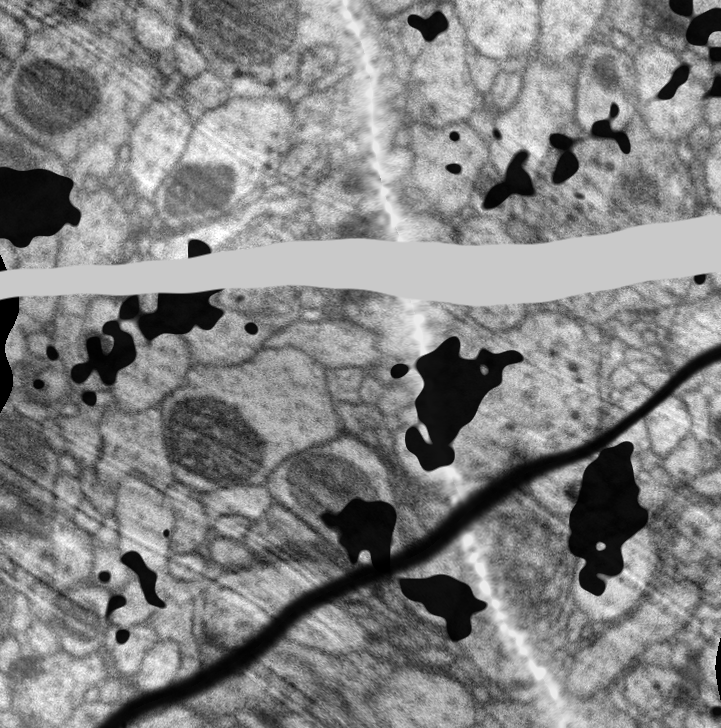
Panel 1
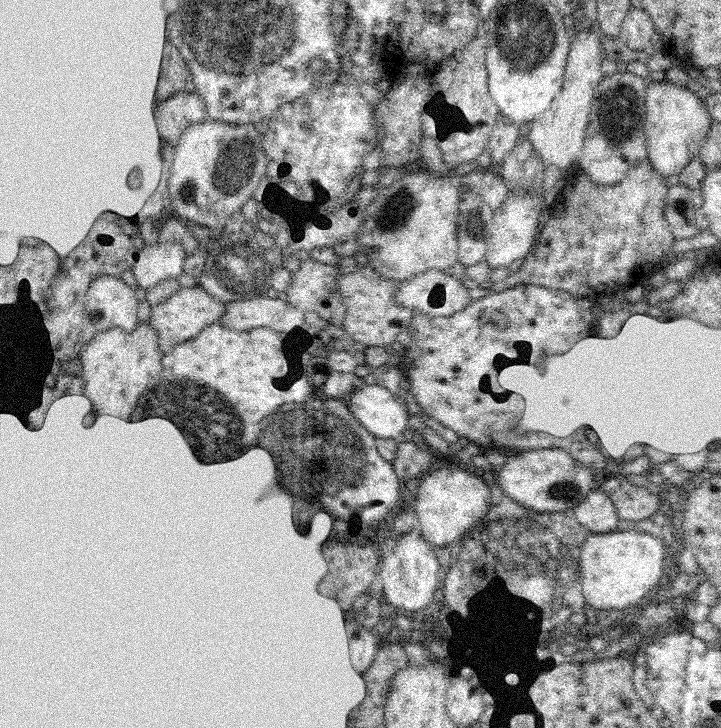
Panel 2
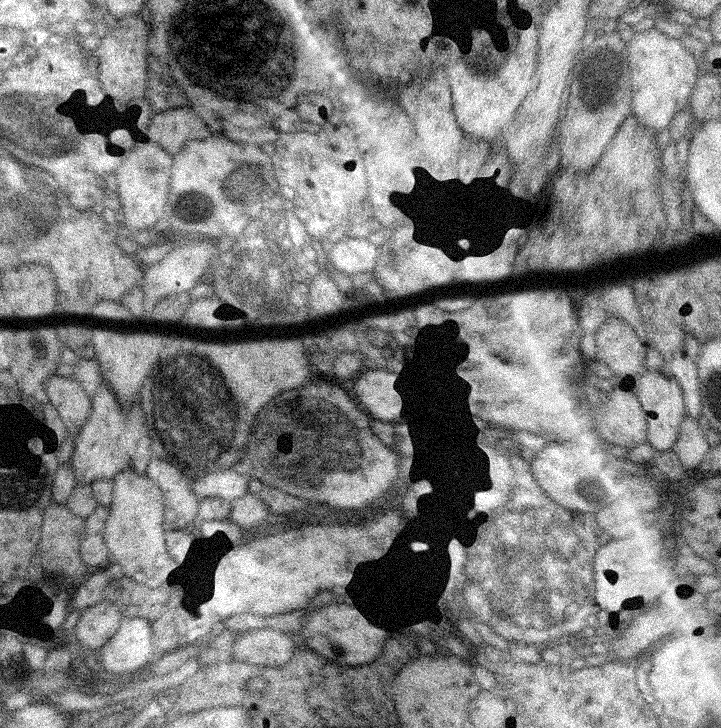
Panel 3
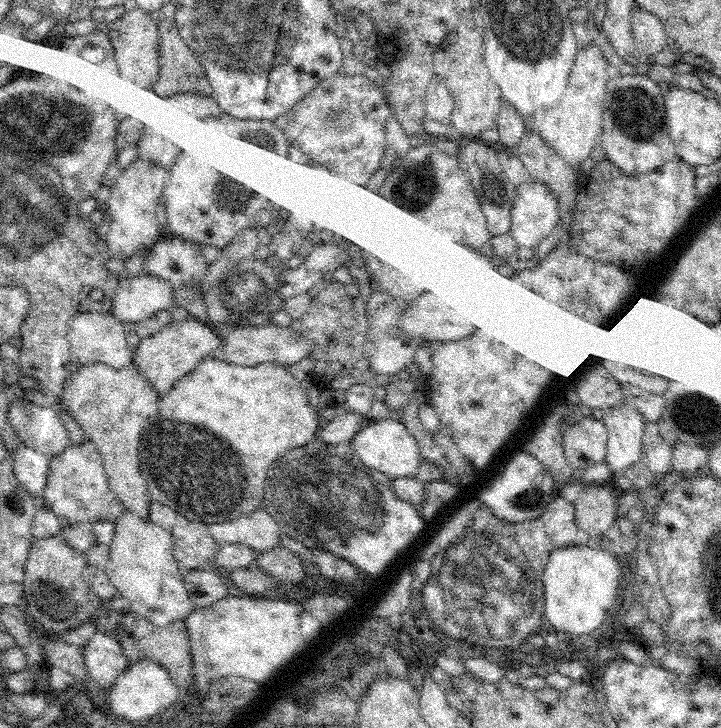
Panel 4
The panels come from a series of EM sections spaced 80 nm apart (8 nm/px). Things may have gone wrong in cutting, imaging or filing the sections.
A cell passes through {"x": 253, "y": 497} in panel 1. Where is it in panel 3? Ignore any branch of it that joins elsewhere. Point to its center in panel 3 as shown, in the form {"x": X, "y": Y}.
{"x": 234, "y": 483}

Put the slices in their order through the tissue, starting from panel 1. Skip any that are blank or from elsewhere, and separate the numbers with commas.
1, 3, 2, 4

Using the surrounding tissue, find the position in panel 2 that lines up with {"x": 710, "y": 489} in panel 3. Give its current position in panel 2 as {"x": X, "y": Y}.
{"x": 711, "y": 490}

